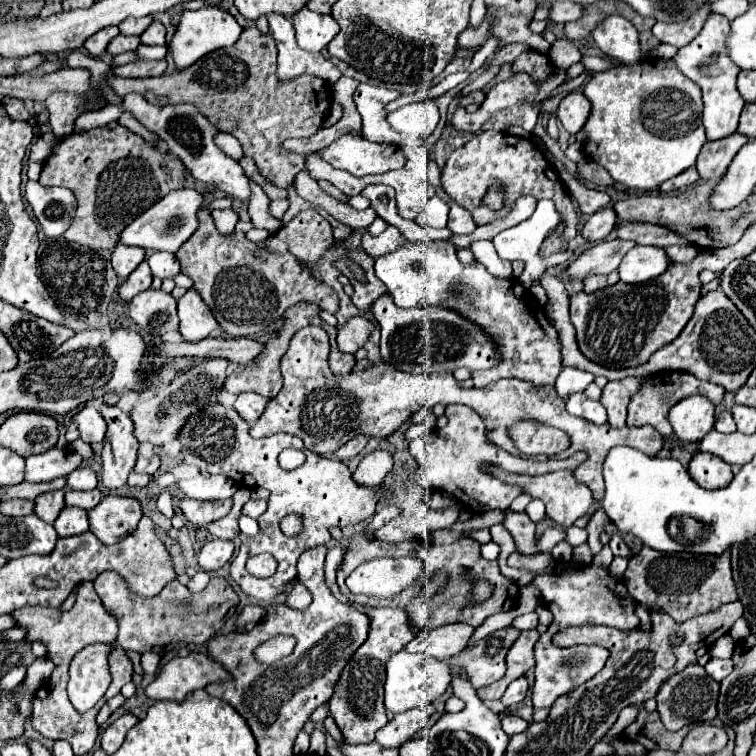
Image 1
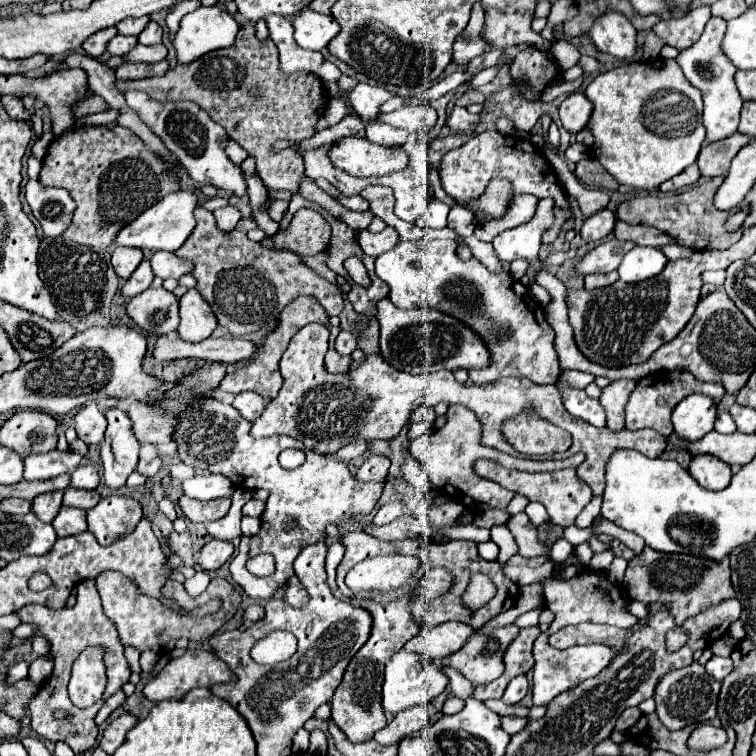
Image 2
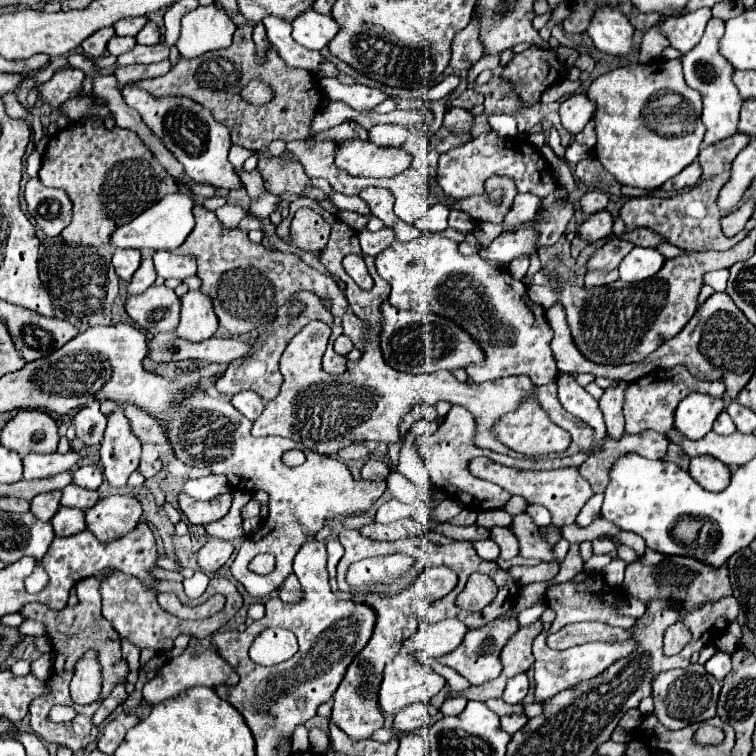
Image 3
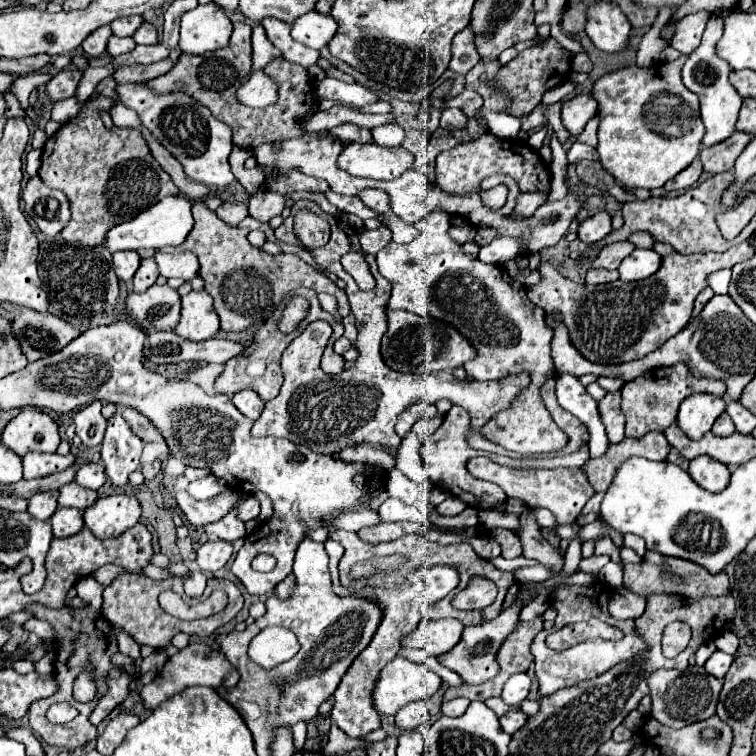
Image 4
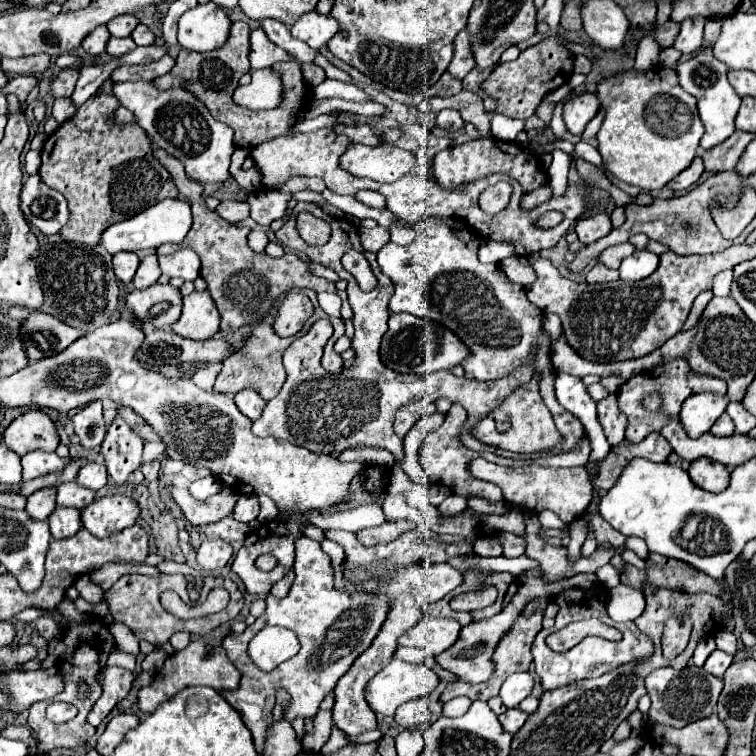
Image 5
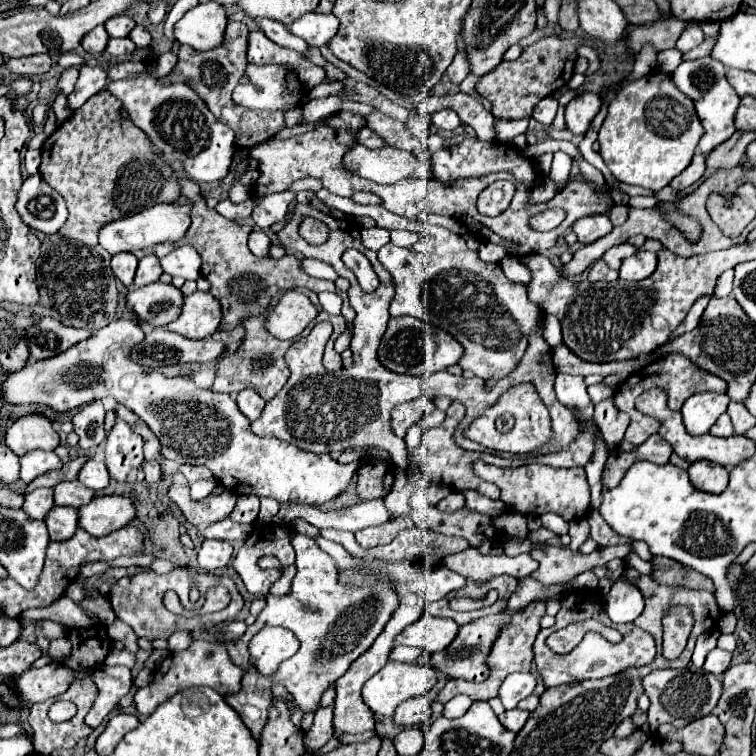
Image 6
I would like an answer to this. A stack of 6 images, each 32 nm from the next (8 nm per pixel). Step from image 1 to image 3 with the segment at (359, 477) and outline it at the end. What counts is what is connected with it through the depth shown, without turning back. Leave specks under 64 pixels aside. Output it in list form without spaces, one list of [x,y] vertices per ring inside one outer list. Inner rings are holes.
[[[378,458],[366,460],[366,464],[360,470],[362,480],[386,480],[388,478],[388,464]]]

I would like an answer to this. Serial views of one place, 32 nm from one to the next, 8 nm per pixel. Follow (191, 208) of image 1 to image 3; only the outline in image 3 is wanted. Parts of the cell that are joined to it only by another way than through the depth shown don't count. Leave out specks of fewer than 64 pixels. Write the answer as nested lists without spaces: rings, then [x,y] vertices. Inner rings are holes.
[[[176,192],[164,196],[158,204],[142,212],[132,222],[124,224],[112,234],[112,246],[114,248],[138,248],[138,250],[176,250],[182,246],[182,242],[188,238],[188,234],[194,230],[194,196],[190,192]]]

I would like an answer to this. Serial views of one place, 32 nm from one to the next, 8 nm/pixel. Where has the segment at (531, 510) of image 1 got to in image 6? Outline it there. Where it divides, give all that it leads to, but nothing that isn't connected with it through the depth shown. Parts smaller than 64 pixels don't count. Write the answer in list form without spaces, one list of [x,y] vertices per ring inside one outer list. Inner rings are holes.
[[[552,512],[542,514],[542,516],[540,516],[540,522],[542,522],[544,528],[548,528],[548,530],[560,534],[560,536],[568,532],[568,522],[564,522],[560,516],[556,516],[556,514],[552,514]]]

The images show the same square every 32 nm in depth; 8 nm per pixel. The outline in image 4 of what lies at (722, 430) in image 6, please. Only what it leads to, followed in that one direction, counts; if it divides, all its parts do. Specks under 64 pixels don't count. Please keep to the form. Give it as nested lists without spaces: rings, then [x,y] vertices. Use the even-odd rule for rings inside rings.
[[[722,412],[722,414],[718,416],[718,420],[714,422],[714,428],[712,428],[712,432],[714,432],[714,434],[720,434],[720,436],[730,436],[734,430],[736,430],[736,428],[734,428],[734,424],[732,424],[732,418],[730,418],[726,412]]]

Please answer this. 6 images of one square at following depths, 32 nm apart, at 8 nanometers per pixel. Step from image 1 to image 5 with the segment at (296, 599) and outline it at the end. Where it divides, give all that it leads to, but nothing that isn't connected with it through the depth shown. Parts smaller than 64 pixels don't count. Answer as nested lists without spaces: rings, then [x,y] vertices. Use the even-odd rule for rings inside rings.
[[[290,570],[290,572],[288,572],[288,576],[284,576],[284,580],[280,580],[280,582],[276,582],[276,584],[274,584],[272,594],[274,594],[276,598],[286,598],[286,596],[288,596],[288,592],[290,592],[290,588],[292,588],[292,578],[294,578],[294,572]]]

